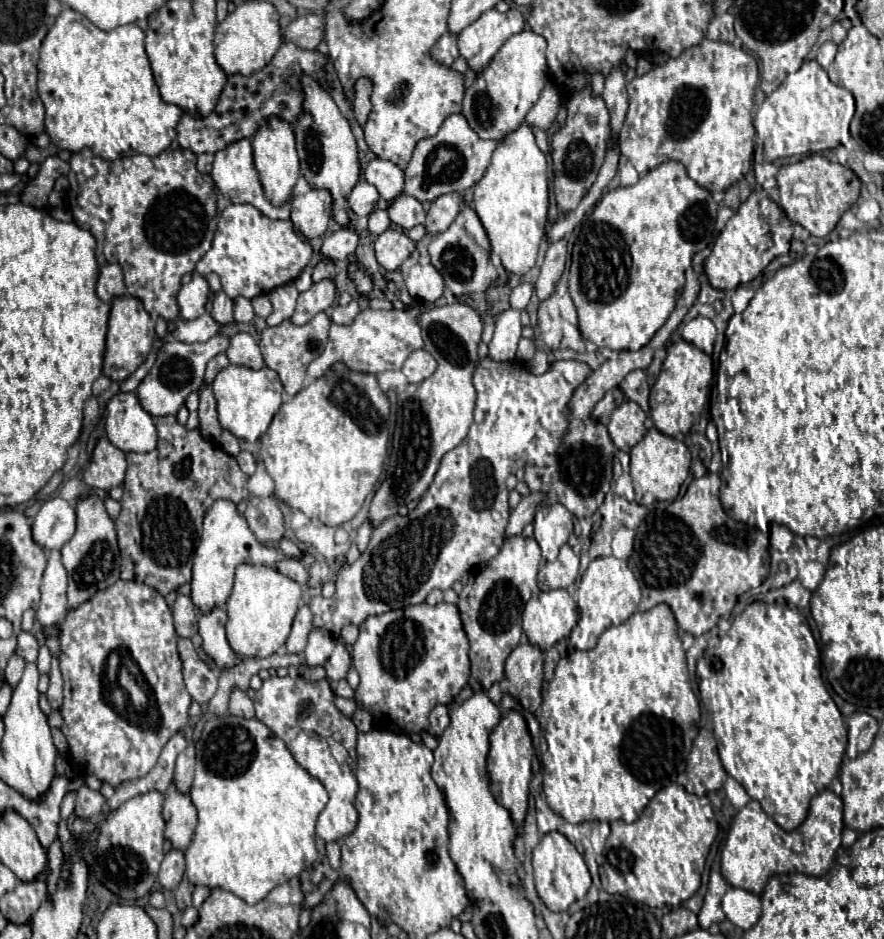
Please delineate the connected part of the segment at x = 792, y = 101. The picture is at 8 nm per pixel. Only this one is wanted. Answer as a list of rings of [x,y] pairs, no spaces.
[[[806,61],[764,99],[754,117],[754,127],[758,137],[762,137],[764,141],[764,155],[774,161],[780,157],[818,153],[842,145],[850,135],[848,125],[852,121],[852,115],[852,93],[840,85],[834,85],[816,61]]]

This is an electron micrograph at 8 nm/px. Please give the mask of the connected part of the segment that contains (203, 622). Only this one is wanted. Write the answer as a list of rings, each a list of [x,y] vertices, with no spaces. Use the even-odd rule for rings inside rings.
[[[218,607],[206,615],[200,615],[198,633],[202,637],[202,649],[206,651],[206,655],[220,669],[230,669],[234,665],[238,665],[242,659],[228,645],[224,625],[226,625],[226,611]]]

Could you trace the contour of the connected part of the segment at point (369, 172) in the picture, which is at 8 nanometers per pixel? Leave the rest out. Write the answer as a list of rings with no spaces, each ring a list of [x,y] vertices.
[[[378,157],[366,165],[364,179],[370,185],[374,185],[378,189],[380,197],[384,197],[386,201],[398,197],[402,193],[402,187],[404,187],[402,169],[398,165],[394,165],[392,161],[384,161]]]

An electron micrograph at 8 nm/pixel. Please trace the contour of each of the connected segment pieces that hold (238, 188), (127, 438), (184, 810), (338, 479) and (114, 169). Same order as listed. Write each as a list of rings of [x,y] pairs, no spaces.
[[[240,139],[238,143],[232,143],[230,147],[226,147],[224,151],[218,151],[216,159],[214,159],[214,169],[212,169],[210,175],[216,183],[216,187],[220,189],[220,193],[228,201],[232,201],[232,203],[250,203],[270,219],[288,219],[290,217],[290,205],[288,203],[284,203],[282,207],[274,207],[272,203],[268,203],[264,199],[260,177],[258,177],[258,171],[254,169],[254,161],[252,161],[252,145],[250,145],[248,139]]]
[[[116,393],[110,399],[106,437],[124,453],[154,451],[158,441],[154,419],[140,407],[134,393]]]
[[[170,785],[162,815],[166,821],[166,839],[172,843],[172,849],[184,851],[192,843],[196,829],[196,809],[190,803],[190,797],[182,795],[174,785]]]
[[[334,363],[328,373],[306,385],[292,401],[284,403],[260,437],[260,457],[276,485],[274,495],[324,525],[338,527],[350,521],[360,511],[366,495],[374,489],[374,483],[382,473],[390,437],[388,419],[390,401],[378,387],[376,375],[358,373],[344,363]]]
[[[166,149],[156,157],[148,157],[148,155],[128,155],[124,159],[116,159],[116,161],[104,161],[100,157],[96,157],[92,151],[78,151],[72,155],[70,159],[70,179],[72,179],[72,193],[74,193],[74,223],[82,229],[88,229],[94,239],[96,239],[96,259],[100,265],[104,263],[118,263],[124,271],[124,281],[128,287],[128,295],[136,297],[142,301],[144,309],[152,315],[152,317],[162,317],[164,321],[174,321],[178,319],[180,307],[176,303],[176,295],[180,291],[180,281],[186,273],[194,273],[196,263],[204,257],[204,253],[210,249],[214,231],[216,231],[216,193],[214,193],[214,201],[212,201],[212,185],[208,181],[204,181],[202,173],[196,169],[196,155],[192,151],[184,151],[184,149]]]

